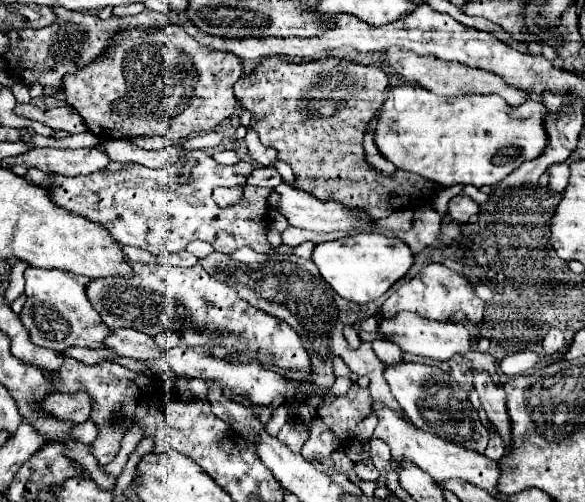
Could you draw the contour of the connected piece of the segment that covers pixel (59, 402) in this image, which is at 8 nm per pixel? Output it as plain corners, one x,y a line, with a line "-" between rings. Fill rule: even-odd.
52,393
40,401
40,409
46,415
62,421
72,421
72,423
86,421
90,415
90,405
92,403
86,393
76,393
76,395

